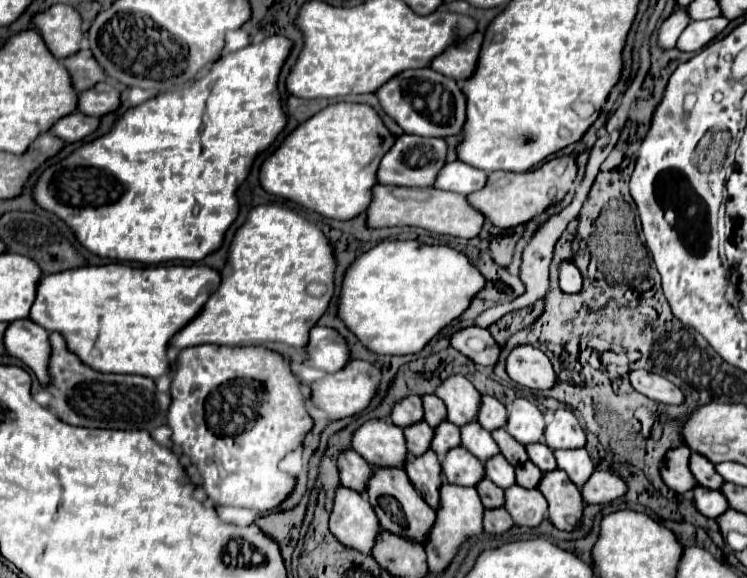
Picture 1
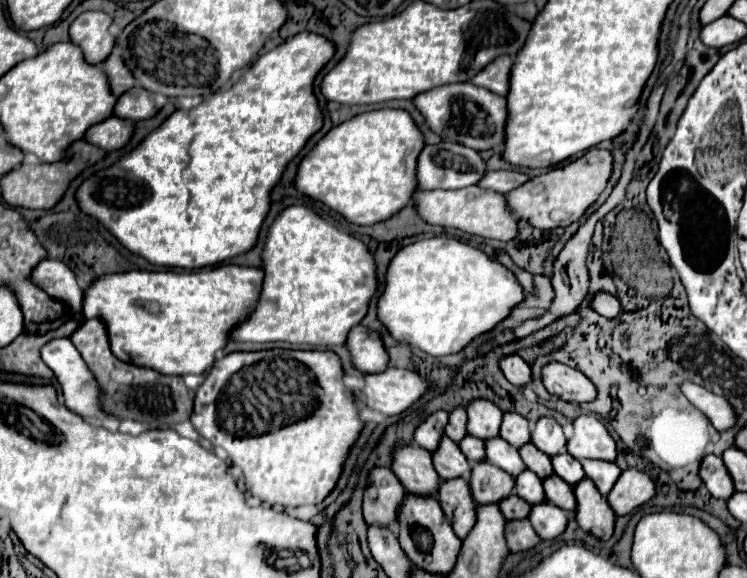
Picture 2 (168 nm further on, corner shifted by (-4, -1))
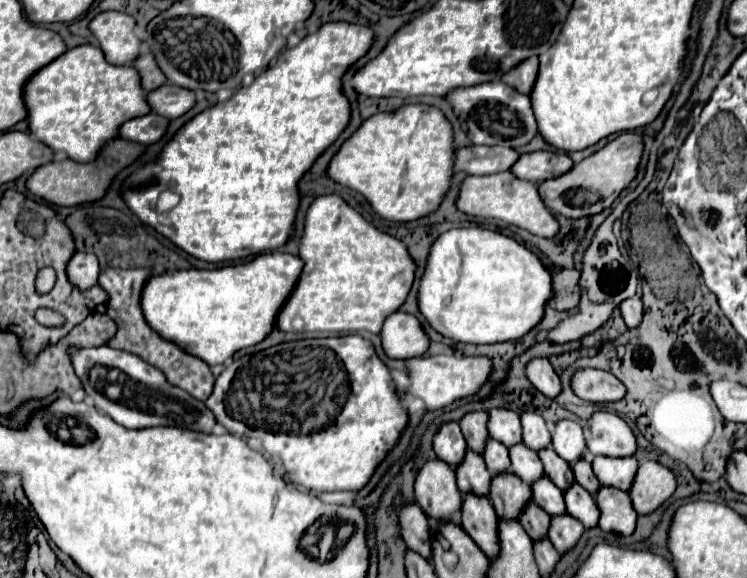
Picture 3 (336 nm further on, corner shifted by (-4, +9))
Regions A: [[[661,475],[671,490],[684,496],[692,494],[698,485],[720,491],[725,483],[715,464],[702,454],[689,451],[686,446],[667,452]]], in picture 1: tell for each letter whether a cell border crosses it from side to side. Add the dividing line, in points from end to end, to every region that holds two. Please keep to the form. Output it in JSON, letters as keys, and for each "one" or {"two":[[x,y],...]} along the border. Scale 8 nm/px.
{"A":{"two":[[693,453],[689,459],[689,470],[698,484]]}}

